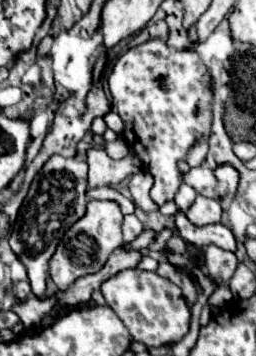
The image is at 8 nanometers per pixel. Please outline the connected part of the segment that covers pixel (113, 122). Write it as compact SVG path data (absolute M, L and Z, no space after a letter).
M108 112L104 117L104 121L107 124L107 127L116 133L123 132L124 129L124 123L121 117L115 112Z

